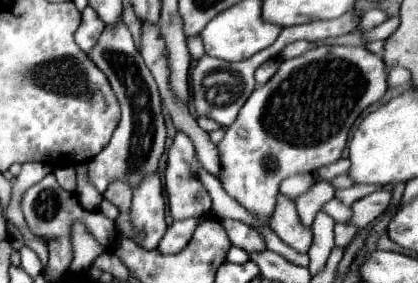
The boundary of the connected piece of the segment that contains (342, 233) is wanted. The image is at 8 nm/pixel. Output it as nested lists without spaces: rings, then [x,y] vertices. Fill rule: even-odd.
[[[335,224],[335,245],[340,246],[340,248],[346,248],[350,244],[350,240],[354,238],[354,234],[356,234],[356,228],[350,228],[350,224]]]

